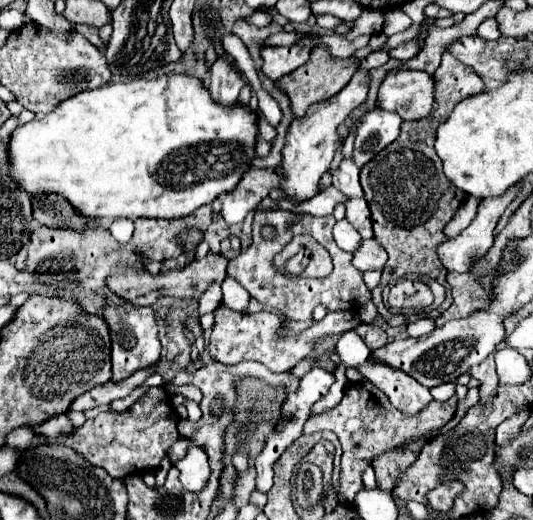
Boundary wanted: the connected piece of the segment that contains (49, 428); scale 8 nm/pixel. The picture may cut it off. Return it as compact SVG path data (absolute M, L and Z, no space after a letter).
M61 414L61 416L53 416L53 418L45 420L43 424L31 426L31 428L33 428L37 434L41 434L41 436L59 436L59 434L69 432L73 426L71 426L71 422L67 420L67 416Z

